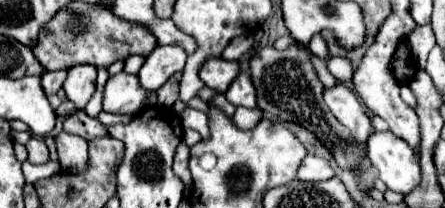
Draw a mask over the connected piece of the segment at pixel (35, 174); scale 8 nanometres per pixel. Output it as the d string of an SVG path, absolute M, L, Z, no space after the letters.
M26 161L22 165L22 171L24 171L24 177L26 177L26 183L33 184L36 181L40 181L40 179L46 179L46 177L58 173L60 171L60 165L54 163L54 161L44 163L44 165L32 165L32 163Z

